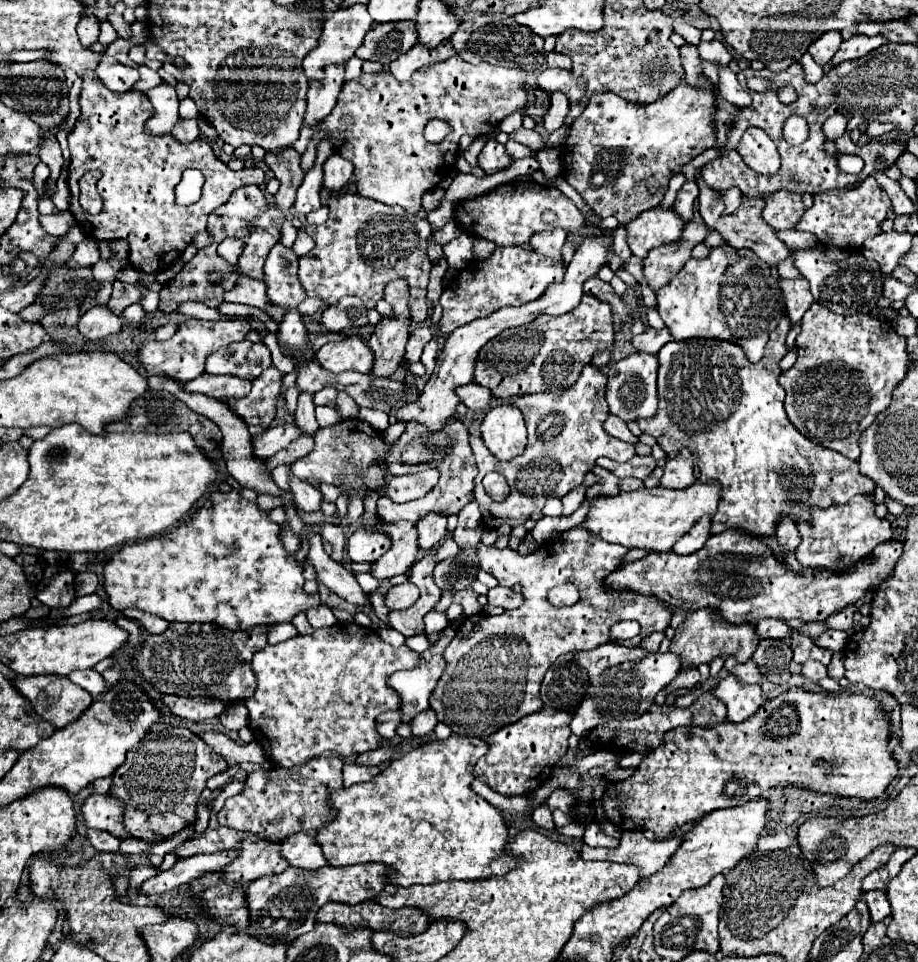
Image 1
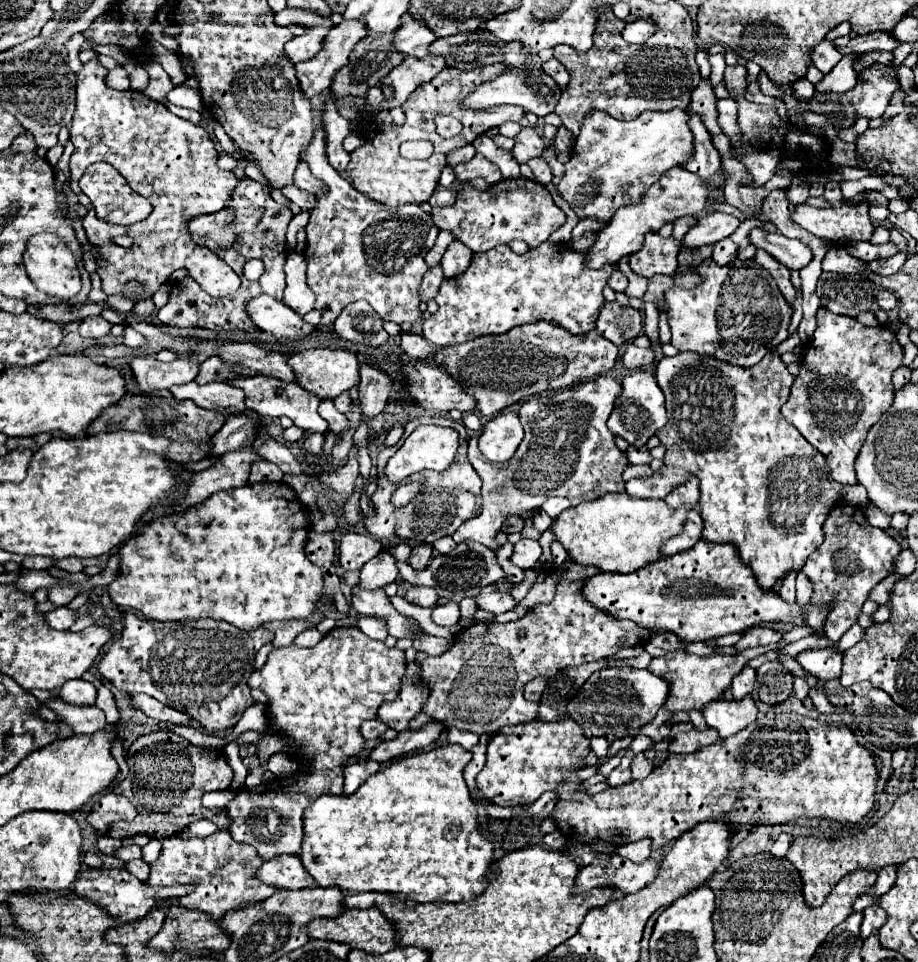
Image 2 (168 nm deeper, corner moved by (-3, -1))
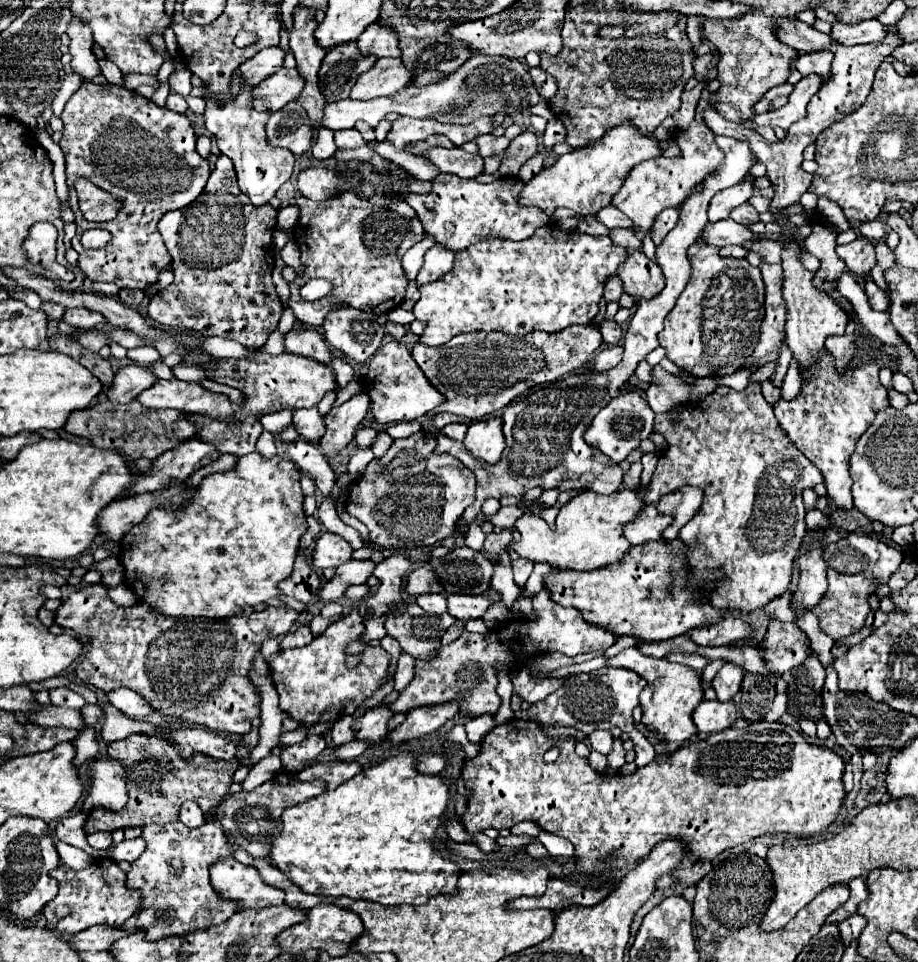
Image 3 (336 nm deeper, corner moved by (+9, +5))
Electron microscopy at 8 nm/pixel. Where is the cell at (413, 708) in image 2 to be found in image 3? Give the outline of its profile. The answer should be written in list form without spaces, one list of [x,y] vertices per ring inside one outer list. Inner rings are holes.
[[[376,705],[368,709],[362,717],[358,717],[352,725],[356,729],[356,739],[364,739],[370,743],[378,743],[388,733],[388,721],[392,719],[392,709],[388,705]]]

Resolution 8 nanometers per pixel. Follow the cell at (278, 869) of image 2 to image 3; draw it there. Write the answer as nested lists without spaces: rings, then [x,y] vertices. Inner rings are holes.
[[[234,857],[216,861],[210,871],[210,881],[224,899],[238,901],[240,909],[256,905],[280,905],[284,891],[262,881],[260,873],[252,865],[242,865]]]

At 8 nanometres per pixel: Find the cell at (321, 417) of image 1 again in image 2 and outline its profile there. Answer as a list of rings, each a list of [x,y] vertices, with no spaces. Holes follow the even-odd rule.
[[[256,375],[256,377],[238,377],[238,379],[230,379],[226,381],[228,385],[240,387],[246,393],[246,407],[256,411],[262,417],[288,417],[294,421],[296,427],[304,429],[304,431],[318,431],[318,433],[326,433],[326,421],[318,415],[318,406],[320,401],[314,397],[312,393],[304,391],[302,387],[294,385],[294,383],[284,383],[280,379],[274,377],[266,377],[266,375]]]

